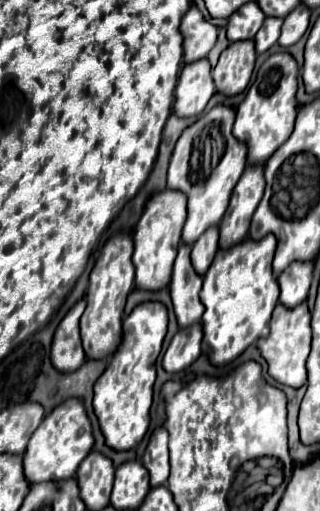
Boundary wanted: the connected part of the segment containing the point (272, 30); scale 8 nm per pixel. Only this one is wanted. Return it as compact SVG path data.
M266 17L264 19L264 25L260 27L260 31L254 37L256 53L264 53L266 49L270 49L278 41L280 27L282 27L282 19L278 19L278 17Z

